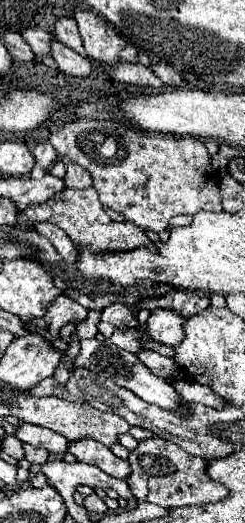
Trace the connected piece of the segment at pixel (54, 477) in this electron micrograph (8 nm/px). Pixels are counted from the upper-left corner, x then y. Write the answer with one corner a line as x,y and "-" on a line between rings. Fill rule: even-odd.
49,460
41,466
41,472
47,476
51,486
59,490
59,494
63,498
71,496
79,484
91,486
93,490
95,488
103,488
103,490
113,488
125,500
135,498
135,496
131,496
129,484
125,480
107,476
103,470
99,470
97,466
91,466
91,464
83,464
83,462
67,464
65,460

